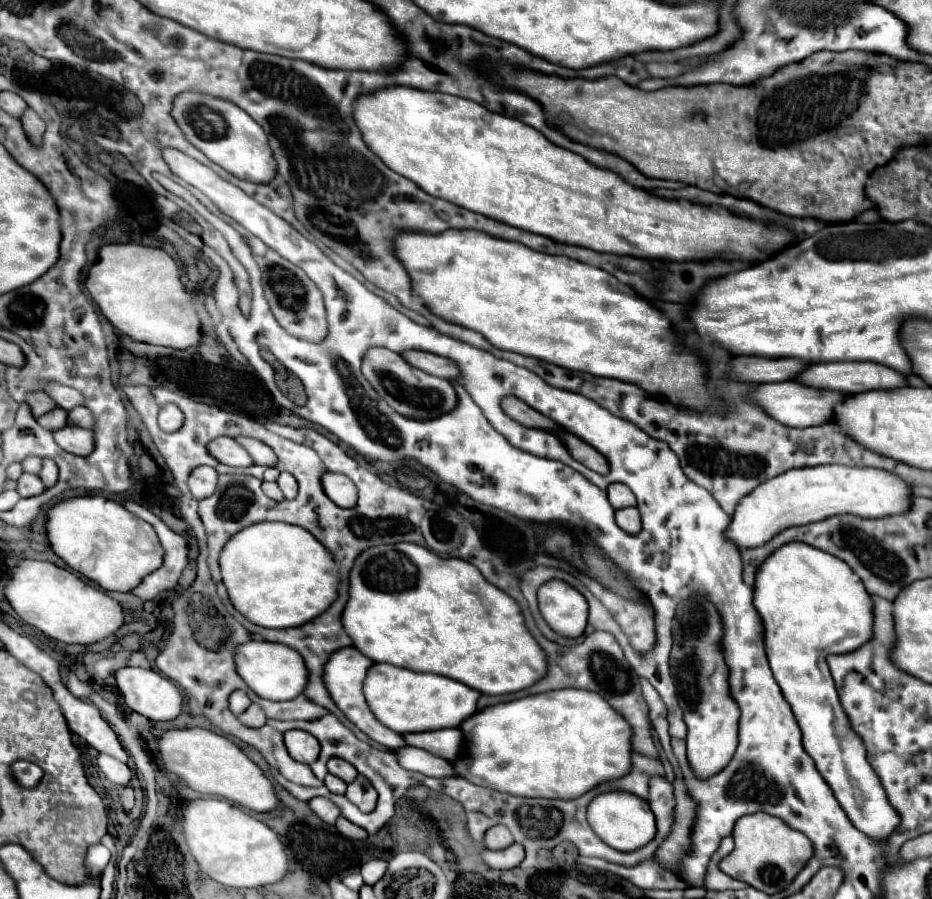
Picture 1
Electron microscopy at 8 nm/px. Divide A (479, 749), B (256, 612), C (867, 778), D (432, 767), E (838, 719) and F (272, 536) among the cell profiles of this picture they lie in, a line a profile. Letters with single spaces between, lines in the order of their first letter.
A
B F
C E
D

